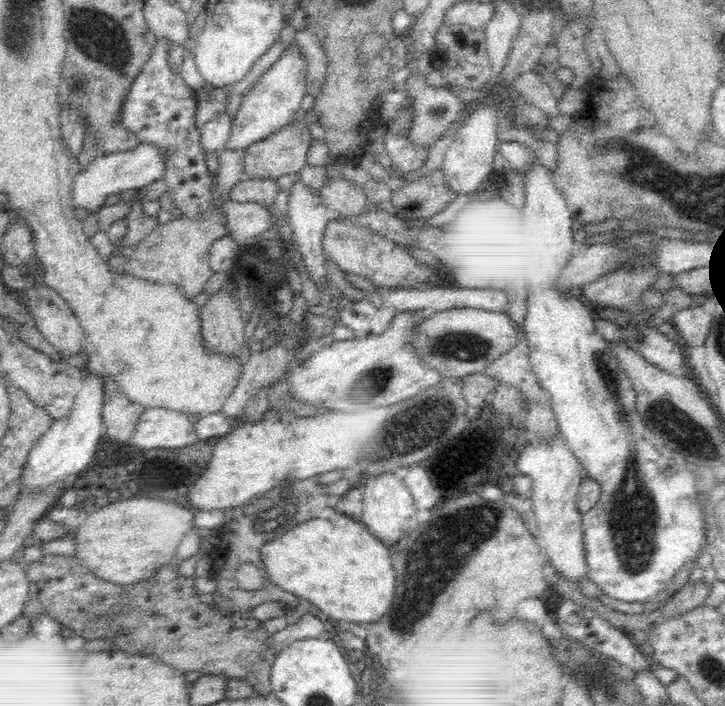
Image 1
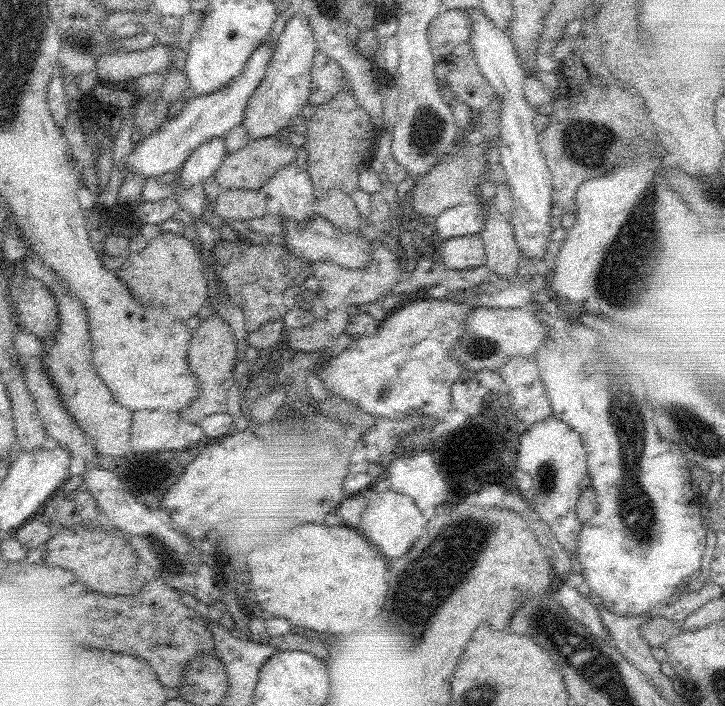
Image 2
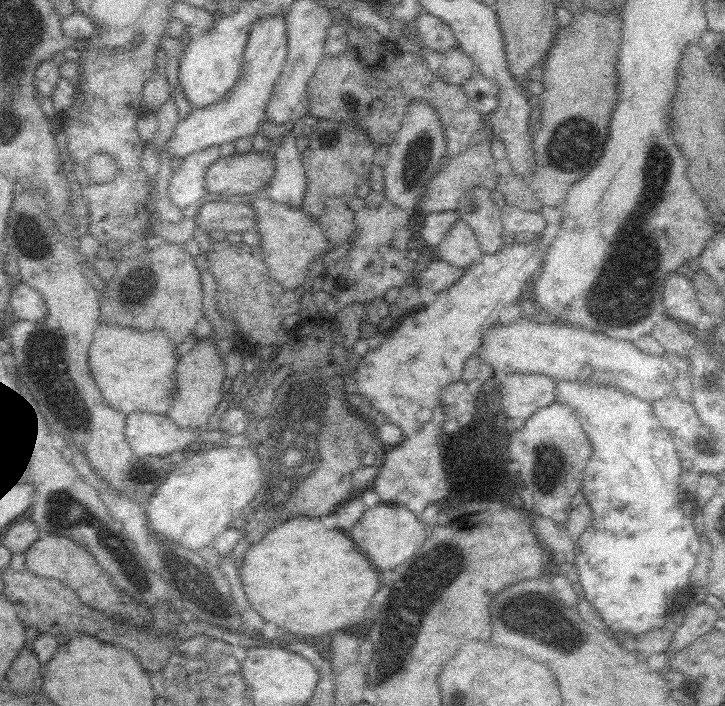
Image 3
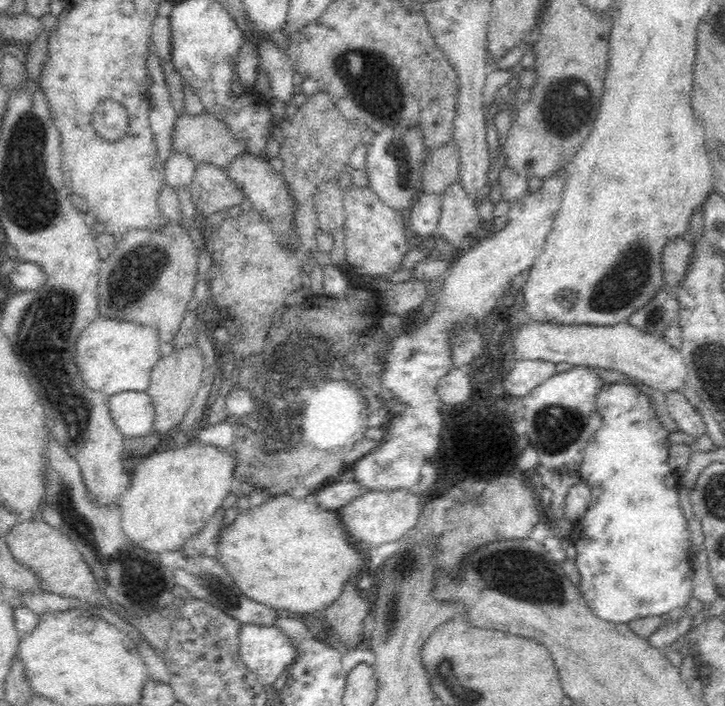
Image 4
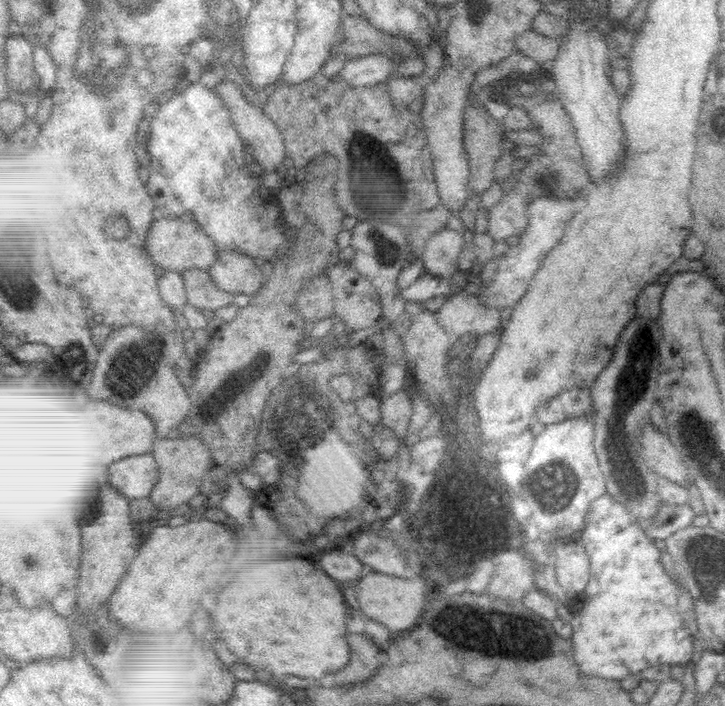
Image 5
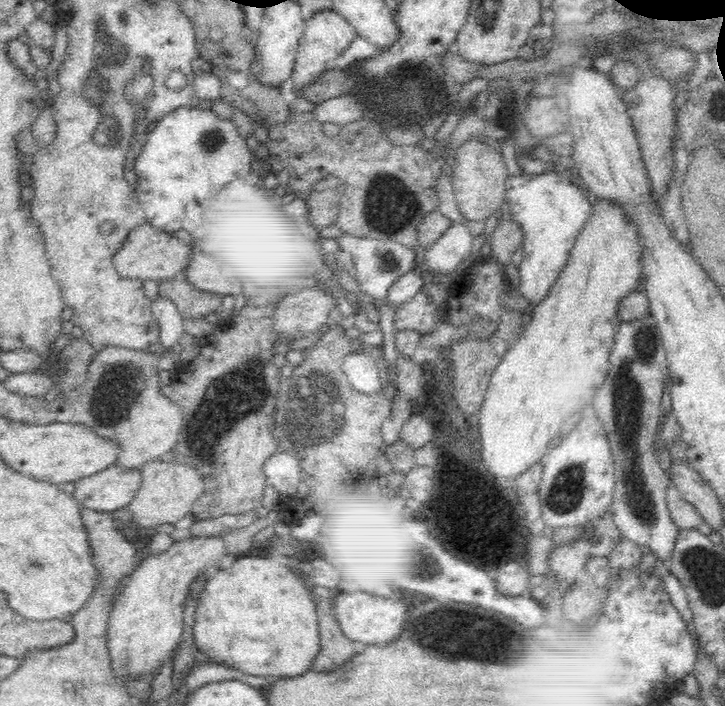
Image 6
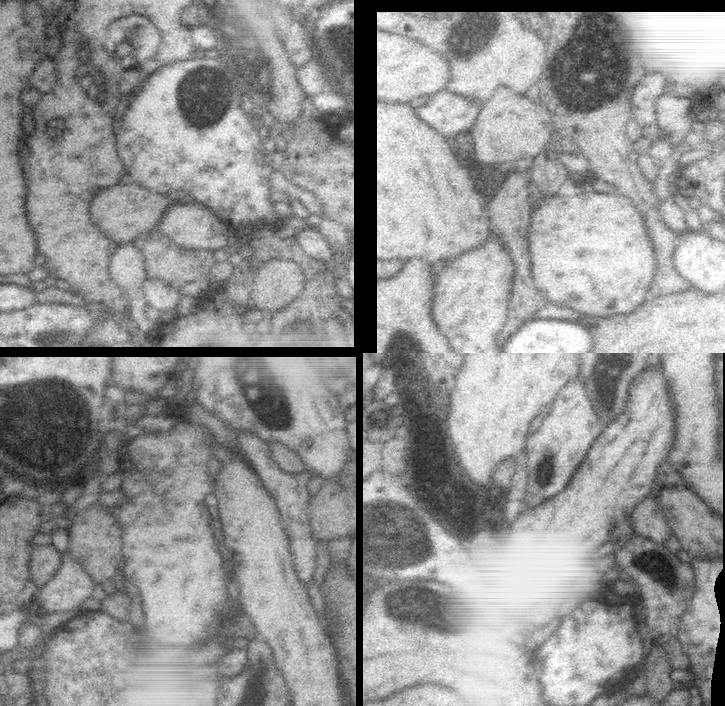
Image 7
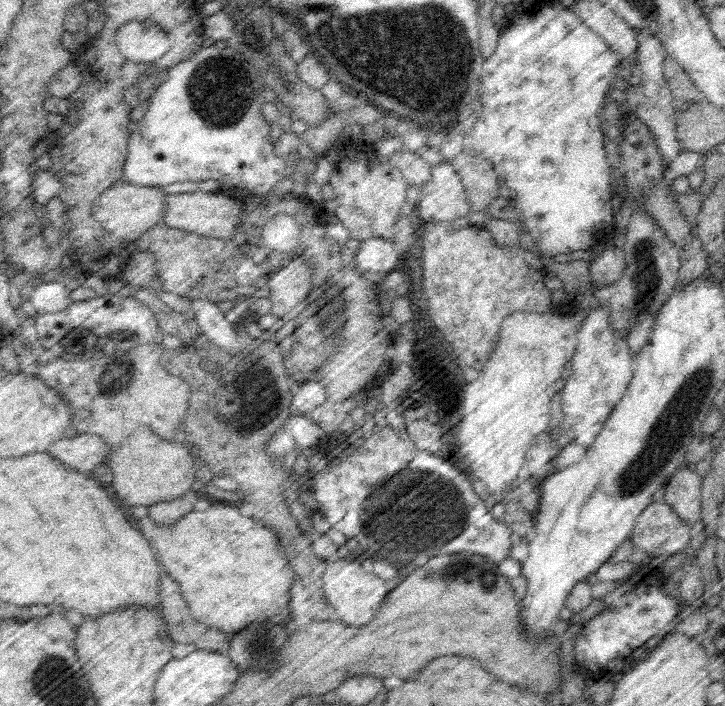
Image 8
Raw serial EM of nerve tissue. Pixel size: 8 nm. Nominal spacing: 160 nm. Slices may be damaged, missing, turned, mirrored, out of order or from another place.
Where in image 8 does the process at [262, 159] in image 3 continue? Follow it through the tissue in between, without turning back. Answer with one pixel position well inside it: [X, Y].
[130, 211]

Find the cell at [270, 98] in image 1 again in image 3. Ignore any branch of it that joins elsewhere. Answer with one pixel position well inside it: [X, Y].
[307, 22]

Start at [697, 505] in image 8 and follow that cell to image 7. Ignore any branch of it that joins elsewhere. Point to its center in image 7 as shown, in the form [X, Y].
[649, 520]

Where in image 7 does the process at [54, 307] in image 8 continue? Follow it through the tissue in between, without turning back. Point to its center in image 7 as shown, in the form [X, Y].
[7, 297]

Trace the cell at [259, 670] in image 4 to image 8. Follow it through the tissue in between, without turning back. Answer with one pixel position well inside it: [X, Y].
[186, 686]

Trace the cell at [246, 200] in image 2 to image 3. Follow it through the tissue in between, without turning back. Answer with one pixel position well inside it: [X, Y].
[215, 217]

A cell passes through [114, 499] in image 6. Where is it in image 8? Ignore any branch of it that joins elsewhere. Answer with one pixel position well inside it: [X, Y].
[86, 452]

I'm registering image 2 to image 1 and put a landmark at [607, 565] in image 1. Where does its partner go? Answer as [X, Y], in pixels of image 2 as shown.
[612, 564]

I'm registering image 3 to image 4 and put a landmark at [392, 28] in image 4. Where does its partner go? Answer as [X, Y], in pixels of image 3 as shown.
[396, 71]

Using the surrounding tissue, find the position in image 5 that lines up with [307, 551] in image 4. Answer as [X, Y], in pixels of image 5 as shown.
[322, 618]

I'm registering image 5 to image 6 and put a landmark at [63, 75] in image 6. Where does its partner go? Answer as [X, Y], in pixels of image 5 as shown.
[57, 62]

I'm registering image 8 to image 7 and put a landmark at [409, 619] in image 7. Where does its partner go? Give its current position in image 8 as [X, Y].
[446, 591]

